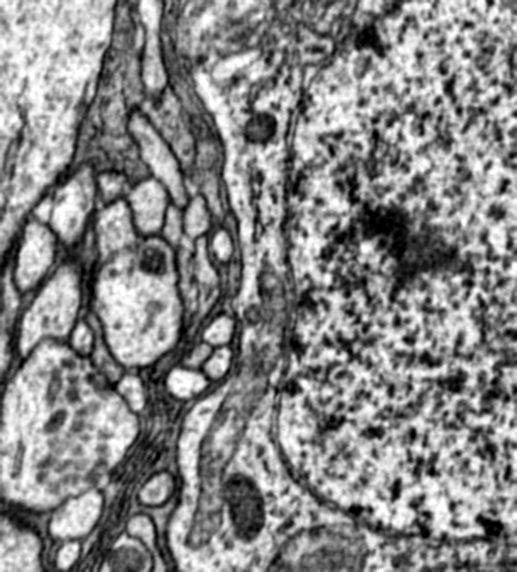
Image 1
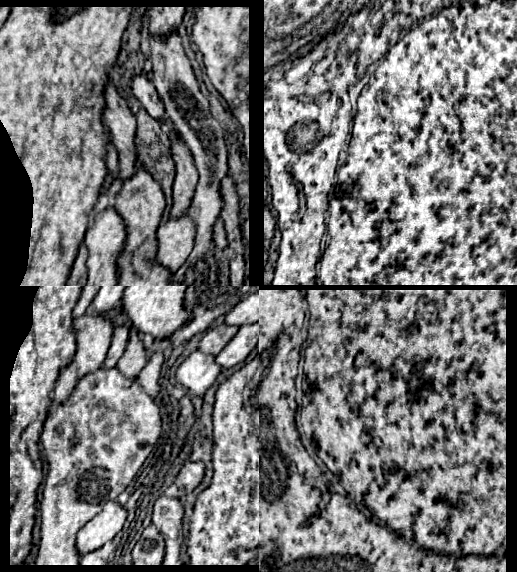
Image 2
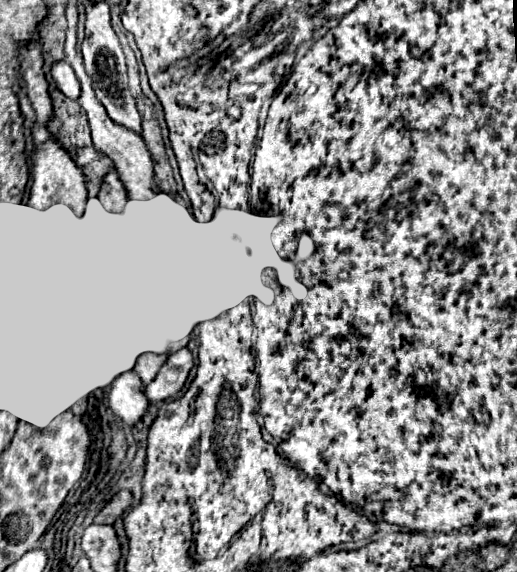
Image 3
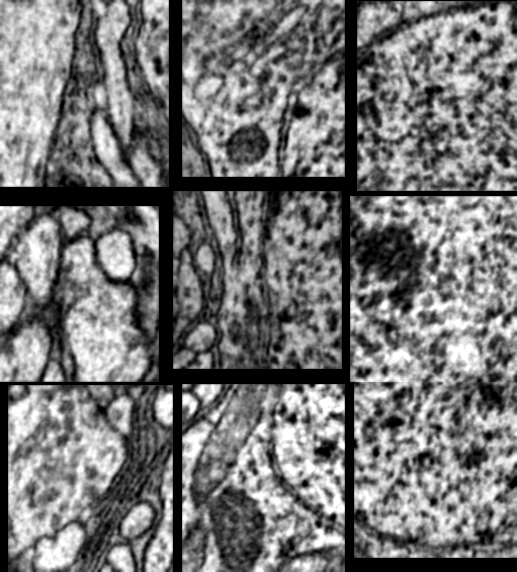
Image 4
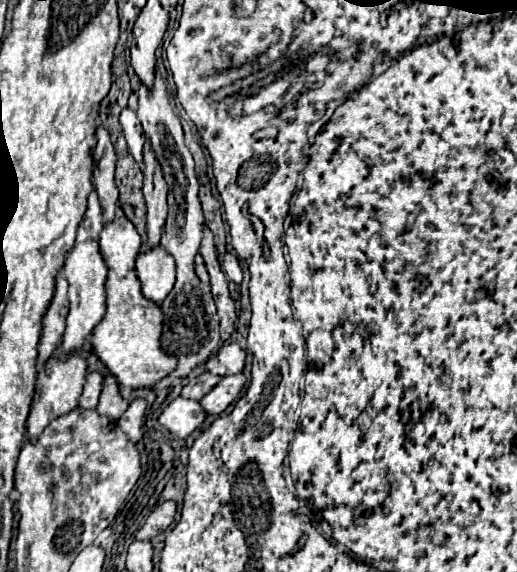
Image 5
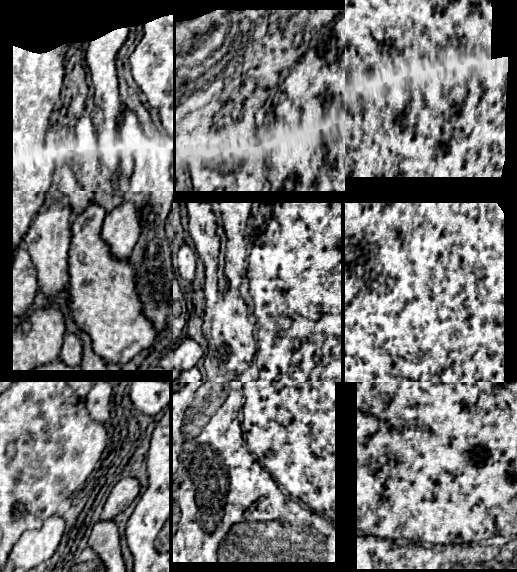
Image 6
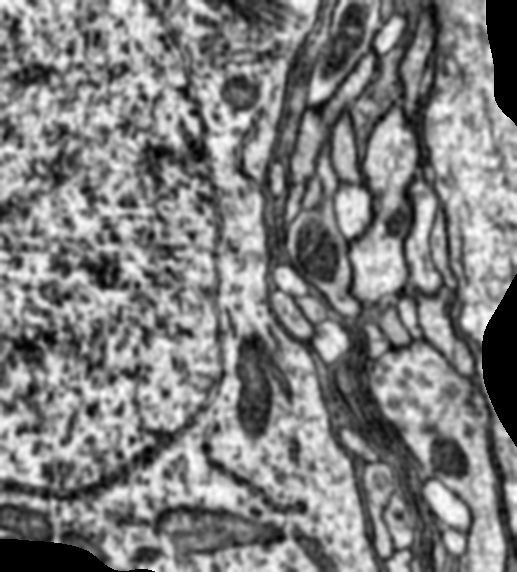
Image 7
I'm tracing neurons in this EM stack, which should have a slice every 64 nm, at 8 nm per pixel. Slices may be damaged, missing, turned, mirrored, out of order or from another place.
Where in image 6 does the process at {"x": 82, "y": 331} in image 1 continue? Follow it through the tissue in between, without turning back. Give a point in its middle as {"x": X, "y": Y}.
{"x": 71, "y": 353}

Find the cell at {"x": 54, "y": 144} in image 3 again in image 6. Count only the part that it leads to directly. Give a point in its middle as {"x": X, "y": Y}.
{"x": 104, "y": 305}

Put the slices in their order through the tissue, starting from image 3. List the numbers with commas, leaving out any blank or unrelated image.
3, 7, 2, 5, 6, 4, 1

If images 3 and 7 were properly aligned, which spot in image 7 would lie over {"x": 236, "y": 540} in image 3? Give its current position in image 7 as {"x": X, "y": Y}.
{"x": 253, "y": 493}

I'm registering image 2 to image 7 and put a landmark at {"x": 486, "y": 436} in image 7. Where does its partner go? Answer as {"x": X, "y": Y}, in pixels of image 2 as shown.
{"x": 49, "y": 467}

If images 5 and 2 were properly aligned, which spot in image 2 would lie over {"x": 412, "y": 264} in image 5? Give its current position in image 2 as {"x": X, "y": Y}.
{"x": 444, "y": 234}

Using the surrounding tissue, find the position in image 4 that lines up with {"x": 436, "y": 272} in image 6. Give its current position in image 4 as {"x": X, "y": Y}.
{"x": 486, "y": 264}

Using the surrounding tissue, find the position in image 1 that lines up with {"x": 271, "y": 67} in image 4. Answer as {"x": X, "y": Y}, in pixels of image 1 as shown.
{"x": 284, "y": 56}

